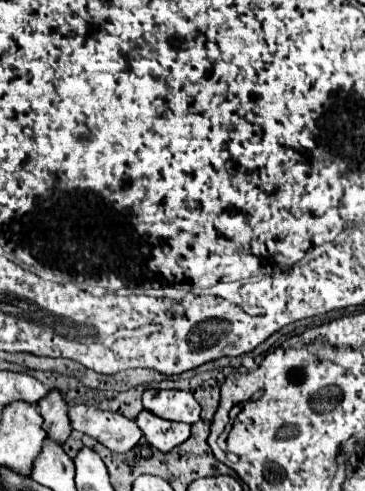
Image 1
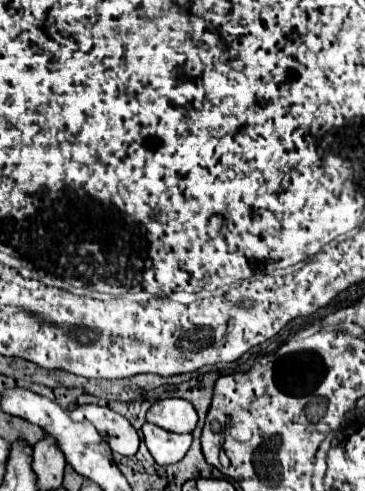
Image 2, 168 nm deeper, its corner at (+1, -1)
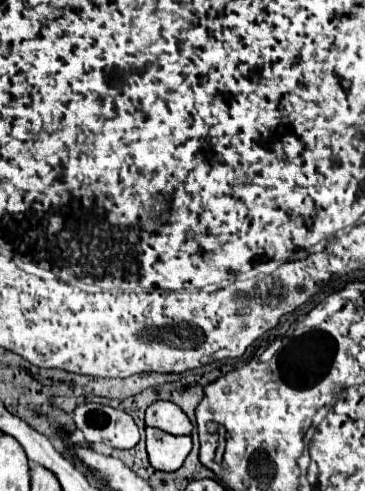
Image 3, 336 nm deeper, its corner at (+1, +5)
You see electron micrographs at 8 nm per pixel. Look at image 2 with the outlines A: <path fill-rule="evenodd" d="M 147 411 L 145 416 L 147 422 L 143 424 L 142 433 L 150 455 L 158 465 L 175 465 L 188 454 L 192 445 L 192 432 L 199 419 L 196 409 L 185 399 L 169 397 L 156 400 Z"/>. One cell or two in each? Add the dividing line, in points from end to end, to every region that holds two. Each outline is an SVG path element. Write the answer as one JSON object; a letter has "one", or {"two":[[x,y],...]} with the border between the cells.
{"A":{"two":[[146,422],[151,422],[172,433],[191,434]]}}

